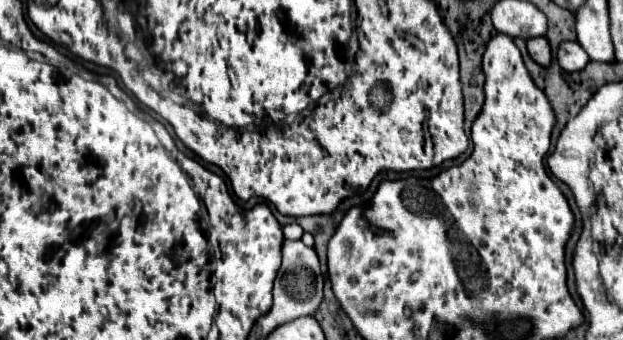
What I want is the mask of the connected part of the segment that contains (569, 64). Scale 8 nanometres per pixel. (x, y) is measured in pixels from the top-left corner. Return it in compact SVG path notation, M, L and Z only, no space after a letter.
M578 42L560 44L560 48L556 52L556 60L558 60L560 68L564 68L564 72L576 72L590 62L588 54L584 52L584 48Z

